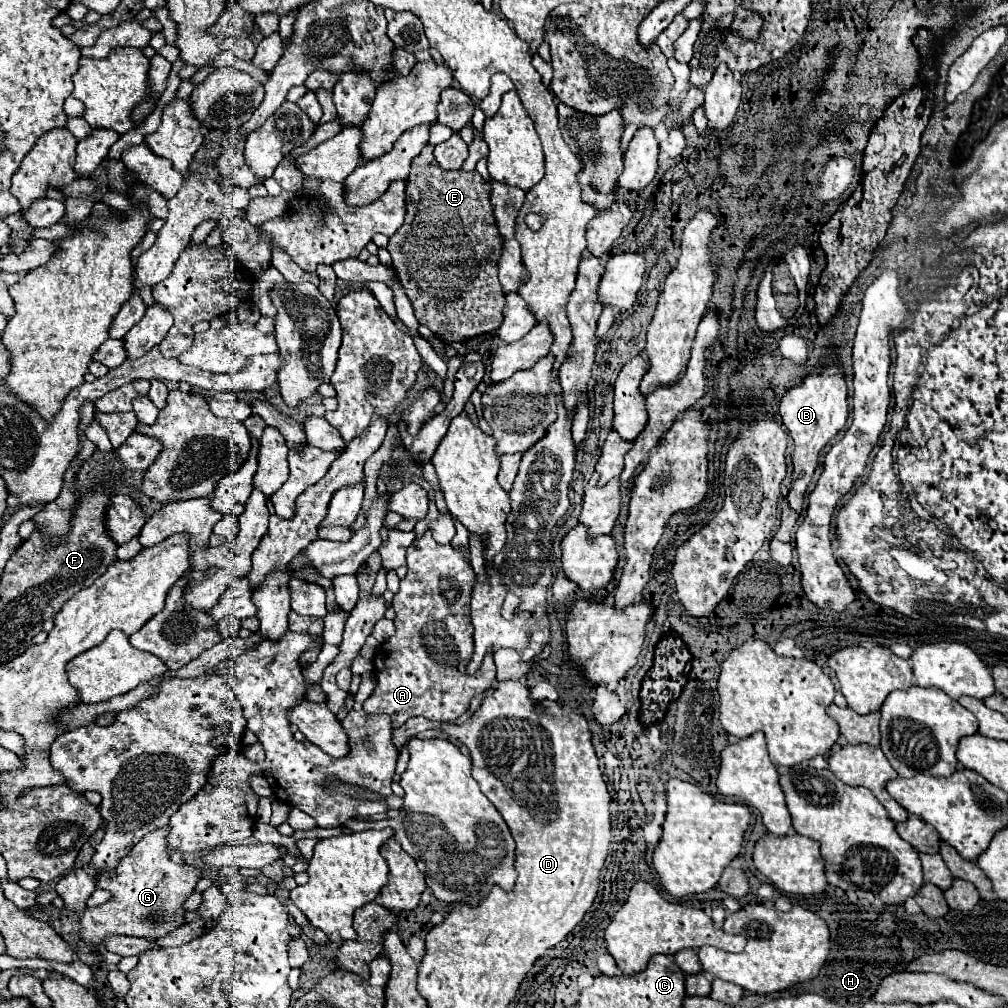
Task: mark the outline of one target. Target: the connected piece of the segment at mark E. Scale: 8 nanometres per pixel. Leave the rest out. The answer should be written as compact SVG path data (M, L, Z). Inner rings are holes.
M427 144L419 156L413 158L411 164L411 174L407 178L407 214L405 214L405 224L397 230L395 236L391 236L389 246L387 246L391 258L393 258L393 270L407 294L407 298L411 300L413 308L415 308L415 318L419 320L419 324L425 324L429 330L441 334L447 342L463 342L487 332L495 332L501 322L503 322L503 308L505 308L505 296L501 292L501 284L497 278L497 260L501 258L501 250L503 250L503 236L497 230L497 222L493 216L493 206L489 202L489 186L487 182L481 178L479 172L465 172L465 170L457 170L457 172L445 172L441 168L437 168L437 162L433 160L433 146Z

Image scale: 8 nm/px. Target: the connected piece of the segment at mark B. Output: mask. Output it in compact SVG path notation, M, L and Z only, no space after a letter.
M827 356L823 360L823 370L817 376L805 378L799 386L791 388L781 398L779 414L783 418L783 424L787 426L793 442L795 442L795 450L793 450L793 490L797 490L799 496L803 496L807 492L811 478L813 478L813 472L819 464L819 452L847 424L847 416L849 416L849 412L847 412L847 386L845 386L845 380L843 380L841 364L833 356Z

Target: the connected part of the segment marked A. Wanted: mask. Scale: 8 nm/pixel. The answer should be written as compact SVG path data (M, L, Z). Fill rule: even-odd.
M427 530L427 532L425 532L421 538L417 538L417 540L413 542L413 546L409 548L409 552L407 552L407 568L409 568L409 572L407 572L407 576L401 580L401 590L399 590L399 594L395 594L395 598L393 598L393 608L395 608L395 614L397 614L397 616L395 616L395 636L391 636L387 642L383 642L381 648L377 650L377 656L375 656L375 660L373 660L375 678L377 678L377 688L375 688L373 696L363 704L363 710L369 712L369 714L389 714L391 720L393 720L393 728L405 724L405 722L407 722L409 718L413 718L413 716L425 716L425 718L429 718L429 720L439 720L439 722L457 720L457 718L469 708L471 698L473 698L475 694L485 692L485 690L491 686L493 678L495 678L495 662L493 662L493 654L491 654L491 652L485 656L483 664L481 664L481 667L474 675L467 674L467 664L469 664L469 660L471 660L471 656L473 656L473 624L471 624L471 616L469 616L469 602L471 602L473 586L475 586L475 572L473 572L473 568L467 564L467 560L463 558L463 554L461 554L459 550L453 550L449 544L437 544L437 542L429 536L429 530Z

